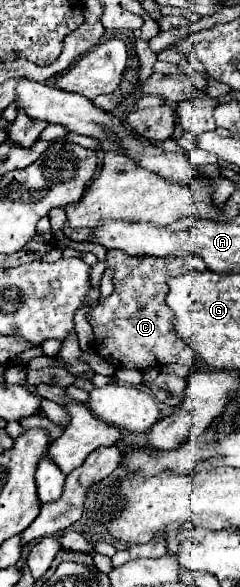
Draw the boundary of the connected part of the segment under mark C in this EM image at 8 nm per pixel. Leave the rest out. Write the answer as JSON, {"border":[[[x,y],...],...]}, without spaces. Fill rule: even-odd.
{"border":[[[108,250],[106,268],[114,272],[112,294],[98,302],[92,310],[94,350],[110,364],[132,370],[148,370],[166,364],[194,366],[194,356],[184,340],[174,330],[172,310],[164,302],[168,294],[168,276],[180,276],[186,272],[185,259],[180,258],[132,258],[122,250]]]}

